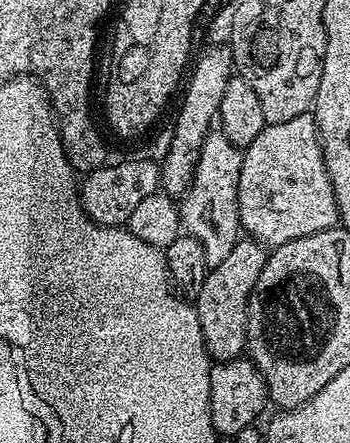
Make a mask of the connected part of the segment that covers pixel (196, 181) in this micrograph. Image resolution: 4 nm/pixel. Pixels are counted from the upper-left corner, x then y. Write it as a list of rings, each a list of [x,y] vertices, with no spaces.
[[[211,131],[199,150],[190,186],[180,200],[181,227],[185,235],[196,238],[196,242],[204,246],[210,269],[224,262],[225,256],[231,252],[232,246],[236,246],[242,232],[238,209],[242,153],[243,149],[233,144],[221,131]]]

